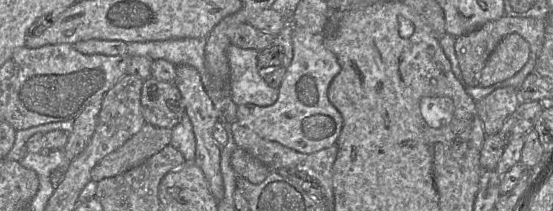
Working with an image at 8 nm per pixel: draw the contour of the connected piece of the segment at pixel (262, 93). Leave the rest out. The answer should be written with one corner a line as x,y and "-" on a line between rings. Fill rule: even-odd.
230,45
227,57
230,65
230,94
237,105
254,104
261,107
274,104
278,90
264,80
257,64
259,51

